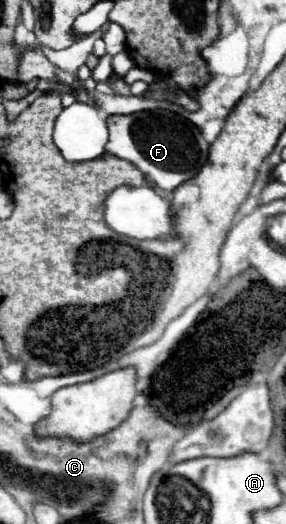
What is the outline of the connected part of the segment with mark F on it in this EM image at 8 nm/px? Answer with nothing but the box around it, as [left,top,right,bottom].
[105,109,209,197]

